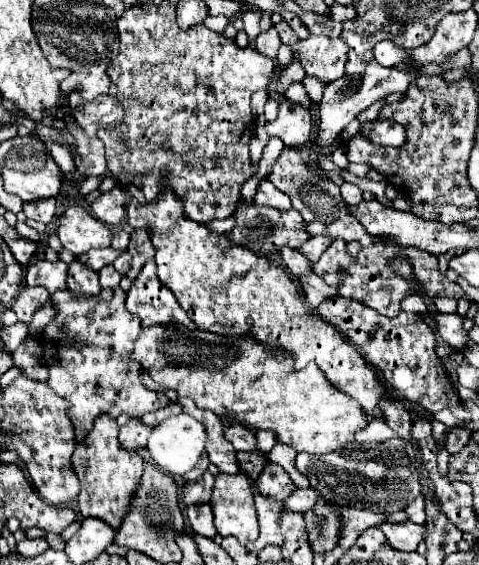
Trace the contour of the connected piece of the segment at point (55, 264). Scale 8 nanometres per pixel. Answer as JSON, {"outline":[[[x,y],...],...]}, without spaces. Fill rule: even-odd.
{"outline":[[[38,259],[32,263],[26,271],[26,283],[28,285],[42,285],[48,289],[48,293],[56,293],[58,289],[66,289],[66,269],[68,265],[64,261],[46,261]]]}

